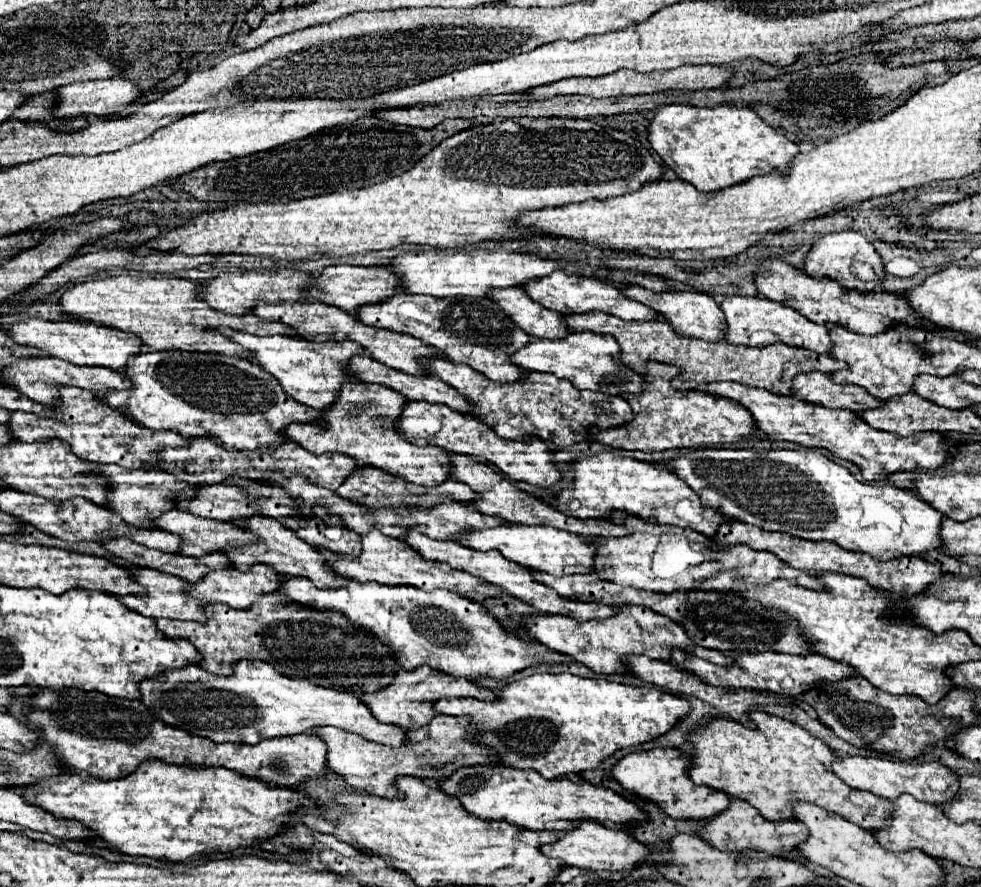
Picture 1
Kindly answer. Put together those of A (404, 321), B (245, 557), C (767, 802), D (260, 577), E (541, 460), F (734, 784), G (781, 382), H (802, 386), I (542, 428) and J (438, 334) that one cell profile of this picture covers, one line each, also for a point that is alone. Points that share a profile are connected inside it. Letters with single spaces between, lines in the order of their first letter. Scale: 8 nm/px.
A J
B
C F
D
E
G
H
I

